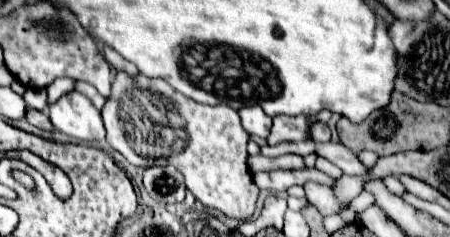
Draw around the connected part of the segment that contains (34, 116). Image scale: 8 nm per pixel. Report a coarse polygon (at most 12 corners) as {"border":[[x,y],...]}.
{"border":[[29,109],[27,121],[35,127],[53,133],[49,117],[41,111]]}

